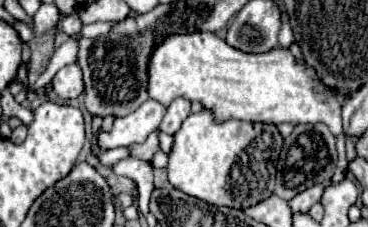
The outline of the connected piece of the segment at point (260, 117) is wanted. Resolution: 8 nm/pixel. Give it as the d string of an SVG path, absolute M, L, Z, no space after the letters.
M191 33L191 35L171 35L167 41L163 41L151 55L149 61L149 97L159 101L161 105L169 105L177 97L185 97L191 103L199 101L203 109L211 111L217 123L223 123L225 119L239 119L239 121L261 121L261 123L319 123L323 121L331 133L337 139L339 147L339 165L333 175L333 183L339 183L345 179L345 135L341 129L341 107L347 101L347 95L335 95L321 81L317 81L315 71L309 69L305 63L297 65L289 49L275 47L267 53L243 53L239 49L233 49L223 39L219 39L215 33Z

